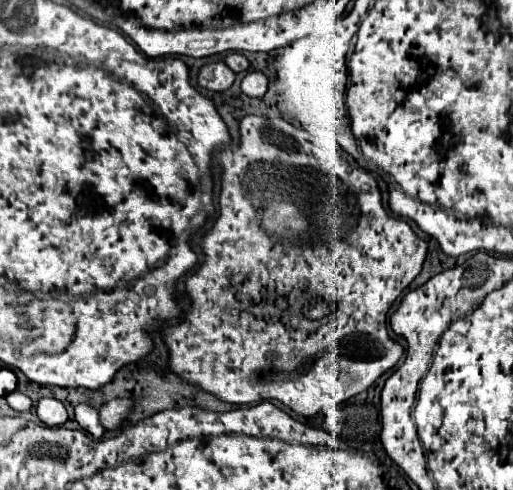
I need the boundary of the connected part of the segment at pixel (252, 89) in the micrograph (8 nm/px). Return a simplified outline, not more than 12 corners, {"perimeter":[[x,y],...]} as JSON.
{"perimeter":[[249,72],[241,90],[249,98],[261,98],[267,92],[263,72]]}

